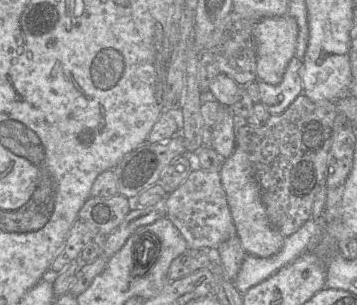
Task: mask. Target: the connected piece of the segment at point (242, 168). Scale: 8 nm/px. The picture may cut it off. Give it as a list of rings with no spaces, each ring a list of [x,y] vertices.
[[[235,148],[233,153],[223,160],[220,178],[237,235],[245,252],[261,258],[268,258],[277,254],[283,248],[285,237],[276,229],[267,216],[252,164],[242,149]]]

